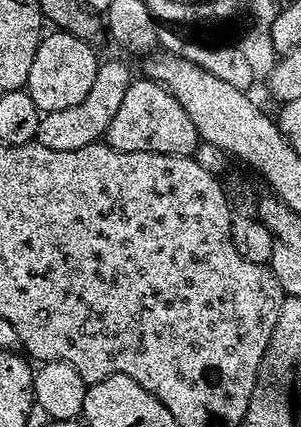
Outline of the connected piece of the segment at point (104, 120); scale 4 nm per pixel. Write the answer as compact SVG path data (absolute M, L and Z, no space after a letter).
M121 60L102 61L98 67L95 81L86 99L74 107L60 109L59 112L46 111L40 120L36 141L55 152L69 152L100 141L111 124L112 117L120 107L127 88L133 81L128 66Z

